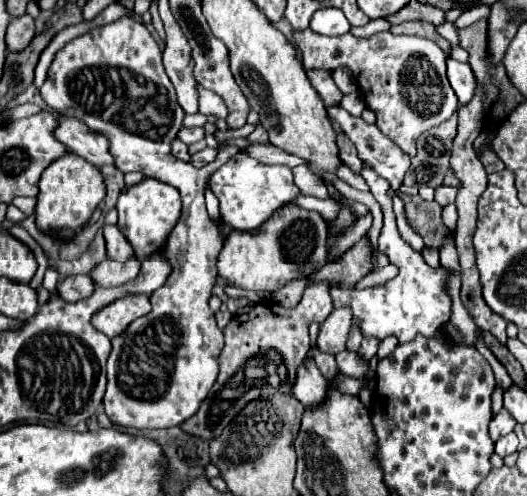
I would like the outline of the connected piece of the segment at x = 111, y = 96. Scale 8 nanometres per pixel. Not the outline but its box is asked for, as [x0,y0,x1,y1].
[41,16,226,428]

